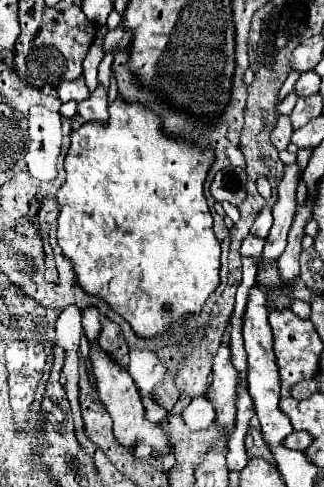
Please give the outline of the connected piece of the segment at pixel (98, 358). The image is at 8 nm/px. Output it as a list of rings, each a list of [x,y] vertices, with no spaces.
[[[94,343],[94,351],[90,351],[90,359],[92,359],[92,365],[94,365],[94,377],[96,377],[96,383],[98,383],[100,401],[104,403],[108,415],[114,421],[114,437],[116,437],[116,441],[124,449],[136,449],[138,443],[144,441],[144,443],[148,443],[152,447],[152,457],[158,459],[158,461],[162,461],[166,455],[170,455],[172,449],[174,449],[174,445],[170,441],[170,435],[168,435],[168,431],[164,429],[162,423],[150,423],[146,419],[146,409],[144,409],[142,401],[140,401],[138,387],[134,385],[134,381],[128,375],[128,371],[118,367],[96,343]]]

